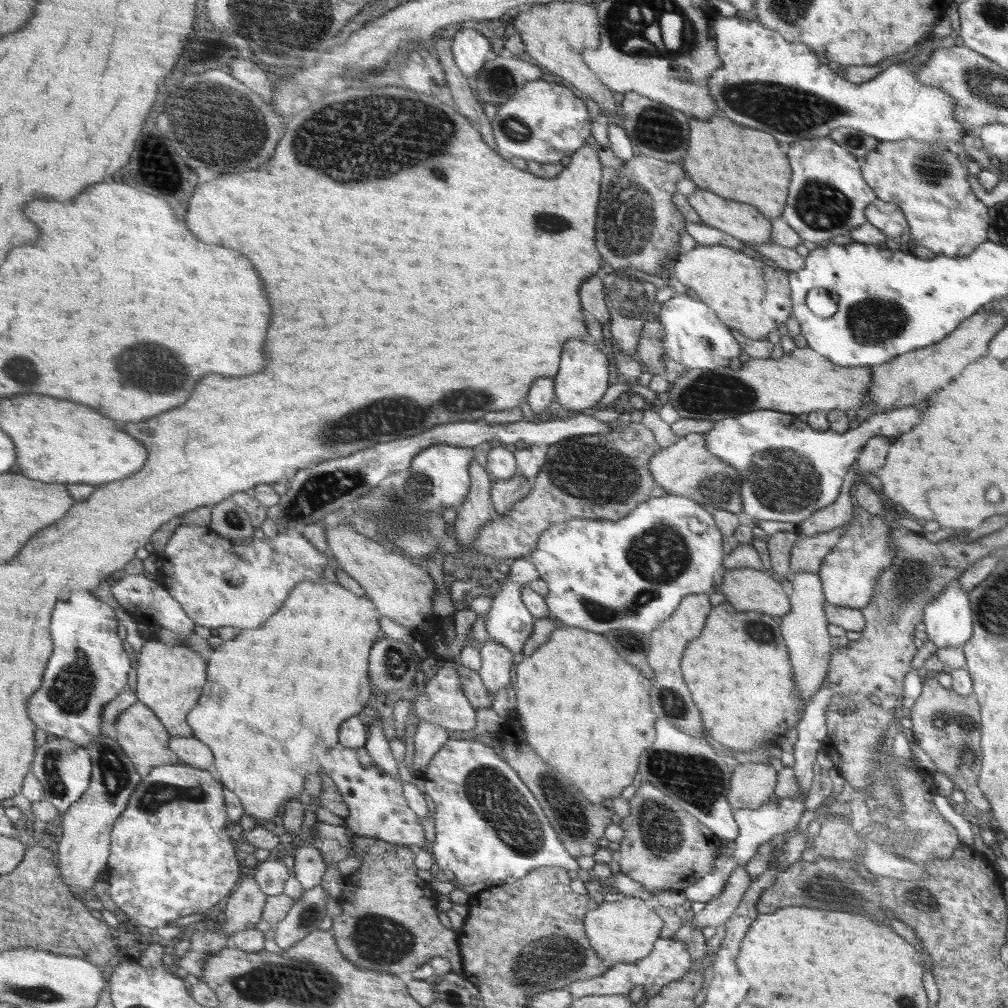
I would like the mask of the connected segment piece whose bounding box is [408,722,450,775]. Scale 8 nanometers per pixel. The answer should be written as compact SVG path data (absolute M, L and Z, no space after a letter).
M432 722L420 724L409 742L411 752L409 754L413 757L408 760L410 767L419 775L423 775L432 756L444 746L449 738L448 732L438 724L432 724Z

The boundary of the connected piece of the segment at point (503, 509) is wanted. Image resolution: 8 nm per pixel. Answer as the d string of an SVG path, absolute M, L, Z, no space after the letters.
M516 475L510 480L497 480L492 485L492 502L495 502L496 512L499 516L506 516L516 504L523 500L533 483L521 475Z

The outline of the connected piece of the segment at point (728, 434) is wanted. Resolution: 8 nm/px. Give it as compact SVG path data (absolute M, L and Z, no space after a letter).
M912 405L868 418L862 425L848 430L842 435L835 431L815 430L807 422L802 422L798 416L791 413L781 416L778 411L761 409L746 412L715 422L707 434L707 449L712 455L734 466L743 478L742 490L743 511L750 514L756 521L776 520L776 522L792 522L798 525L806 521L812 514L834 504L842 492L844 477L850 472L854 461L859 459L863 446L873 437L894 437L904 432L910 432L914 424L920 424L924 416L924 408Z

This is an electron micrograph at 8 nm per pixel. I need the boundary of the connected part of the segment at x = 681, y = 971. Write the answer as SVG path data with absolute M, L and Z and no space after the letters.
M660 937L655 943L655 950L648 954L647 958L633 963L616 964L609 967L602 976L586 980L572 982L565 988L572 993L574 998L579 999L588 995L629 995L632 988L642 985L644 988L644 999L654 997L660 993L660 989L667 988L668 984L680 981L680 977L687 976L688 969L691 968L691 959L685 950L686 945Z

